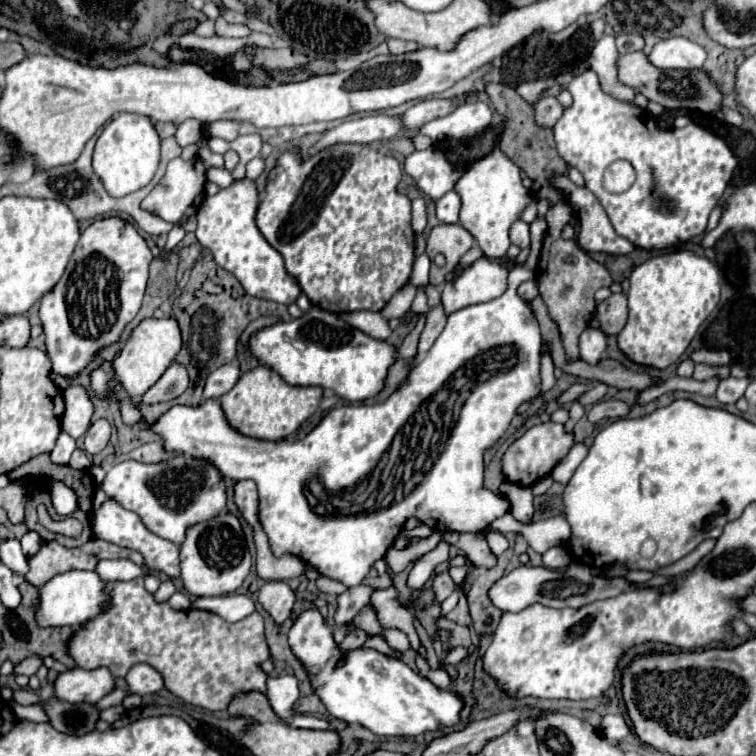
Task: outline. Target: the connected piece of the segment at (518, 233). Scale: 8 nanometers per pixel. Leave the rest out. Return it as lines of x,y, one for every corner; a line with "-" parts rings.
517,220
509,230
509,238
511,238
511,244
519,248
527,248
529,246
529,224
523,220

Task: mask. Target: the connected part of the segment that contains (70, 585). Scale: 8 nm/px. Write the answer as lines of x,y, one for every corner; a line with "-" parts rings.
69,570
53,576
47,584
39,588
39,598
35,604
35,620
37,626
81,626
85,620
93,618
101,612
101,602
105,600
105,582
99,580
95,572
85,570

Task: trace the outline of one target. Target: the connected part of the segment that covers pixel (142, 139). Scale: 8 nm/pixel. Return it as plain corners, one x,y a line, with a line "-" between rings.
121,112
101,132
93,152
93,170
111,196
127,196
147,186
159,164
159,136
147,116

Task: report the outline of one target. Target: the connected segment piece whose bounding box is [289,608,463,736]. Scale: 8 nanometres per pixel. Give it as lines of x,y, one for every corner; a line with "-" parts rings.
317,608
305,610
295,618
289,630
289,646
303,664
315,694
329,714
341,722
361,724
377,736
417,736
437,730
439,726
451,726
459,720
463,702
457,694
439,690
431,680
421,678
401,660
373,648
341,650
333,640
333,630

